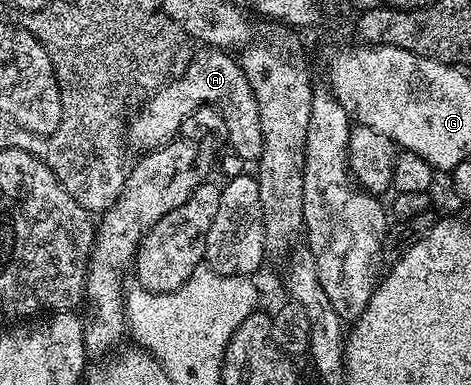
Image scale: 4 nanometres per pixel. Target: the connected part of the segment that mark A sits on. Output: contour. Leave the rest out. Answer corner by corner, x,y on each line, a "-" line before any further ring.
201,48
193,56
191,63
186,67
186,71
177,81
172,81
162,89
157,89
155,93
147,98
148,101
140,109
140,114
136,118
129,120
126,125
126,141
139,151
151,151
161,149
169,141
179,134
180,124
200,105
213,105
220,110
222,119
228,128
227,140
232,141
232,149
244,161
259,162
264,148
262,147
262,119
258,115
258,99
254,99
254,91
242,71
239,60
231,52
223,49

